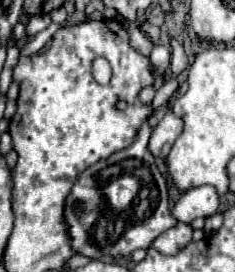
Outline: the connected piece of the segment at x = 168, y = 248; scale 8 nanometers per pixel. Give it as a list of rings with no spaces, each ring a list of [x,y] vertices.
[[[177,223],[177,227],[161,233],[153,243],[151,247],[157,249],[159,253],[163,255],[175,255],[179,253],[181,249],[185,249],[191,241],[191,233],[193,229],[189,225],[183,225],[183,223]]]

